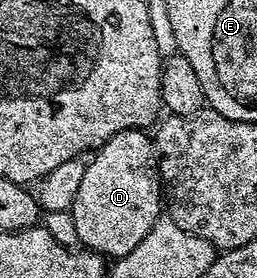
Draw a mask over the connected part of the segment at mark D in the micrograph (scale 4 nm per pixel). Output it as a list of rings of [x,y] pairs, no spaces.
[[[135,128],[116,132],[105,144],[93,151],[91,158],[94,159],[86,162],[84,178],[80,181],[80,188],[77,189],[76,198],[69,211],[76,224],[79,243],[85,249],[93,250],[107,259],[117,260],[128,256],[144,236],[152,232],[163,213],[164,191],[162,178],[158,175],[158,155],[154,152],[151,135],[145,129]]]

